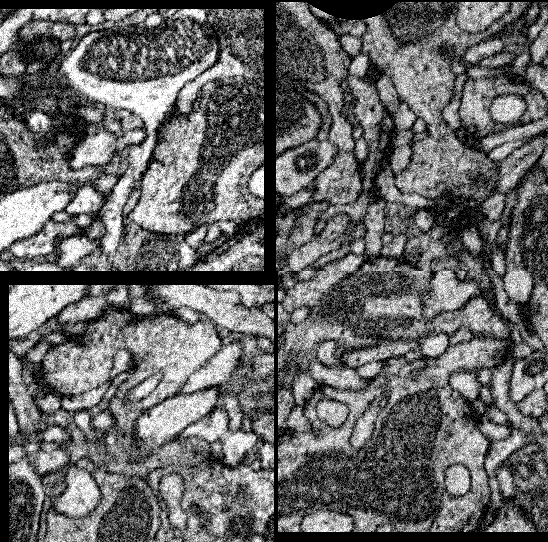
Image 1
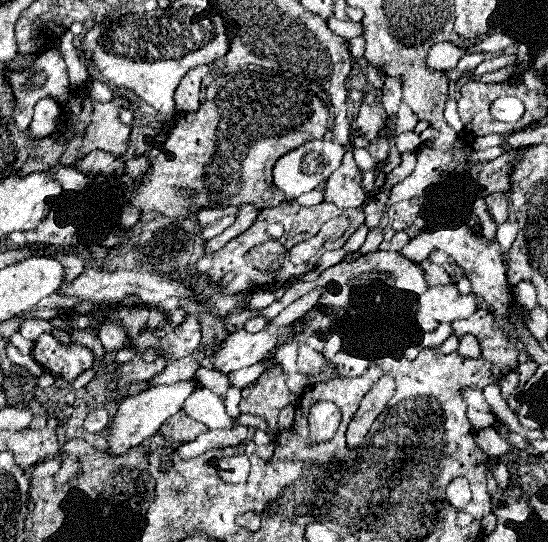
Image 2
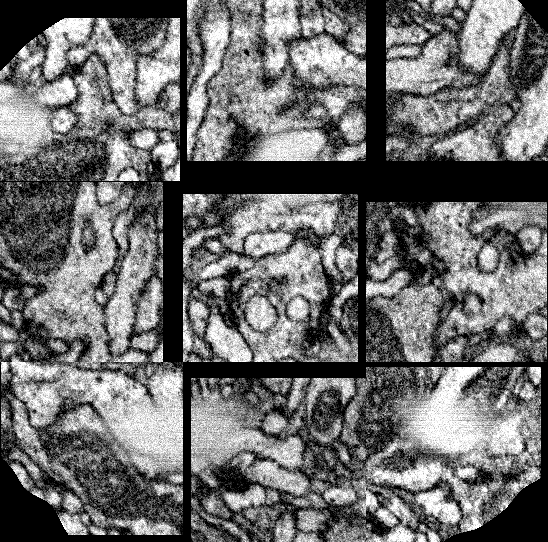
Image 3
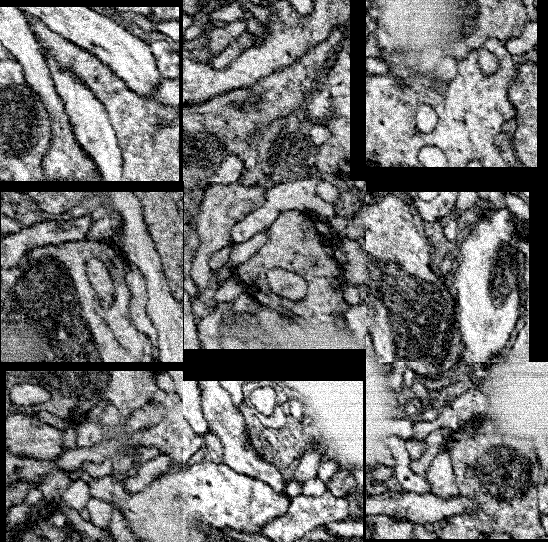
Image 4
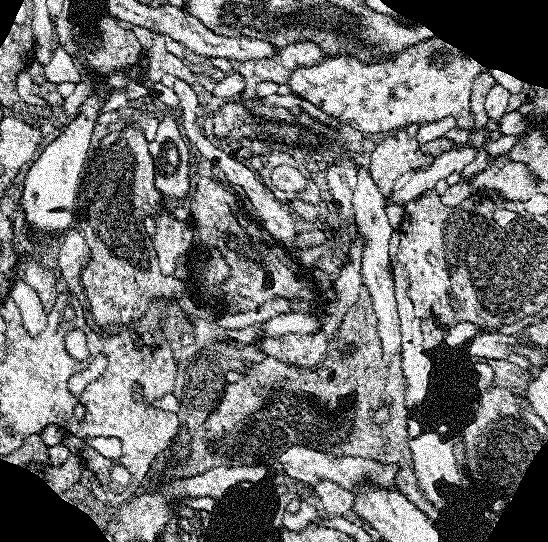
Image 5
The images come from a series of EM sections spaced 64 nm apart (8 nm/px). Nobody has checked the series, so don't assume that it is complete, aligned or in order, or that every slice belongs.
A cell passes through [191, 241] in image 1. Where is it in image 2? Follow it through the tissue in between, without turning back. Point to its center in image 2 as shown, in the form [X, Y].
[206, 217]

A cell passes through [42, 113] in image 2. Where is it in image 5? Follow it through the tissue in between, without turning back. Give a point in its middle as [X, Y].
[52, 435]

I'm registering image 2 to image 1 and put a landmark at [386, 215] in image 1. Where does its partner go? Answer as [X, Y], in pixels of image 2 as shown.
[386, 216]

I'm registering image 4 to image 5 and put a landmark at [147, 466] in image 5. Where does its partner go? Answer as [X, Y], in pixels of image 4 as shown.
[328, 68]

